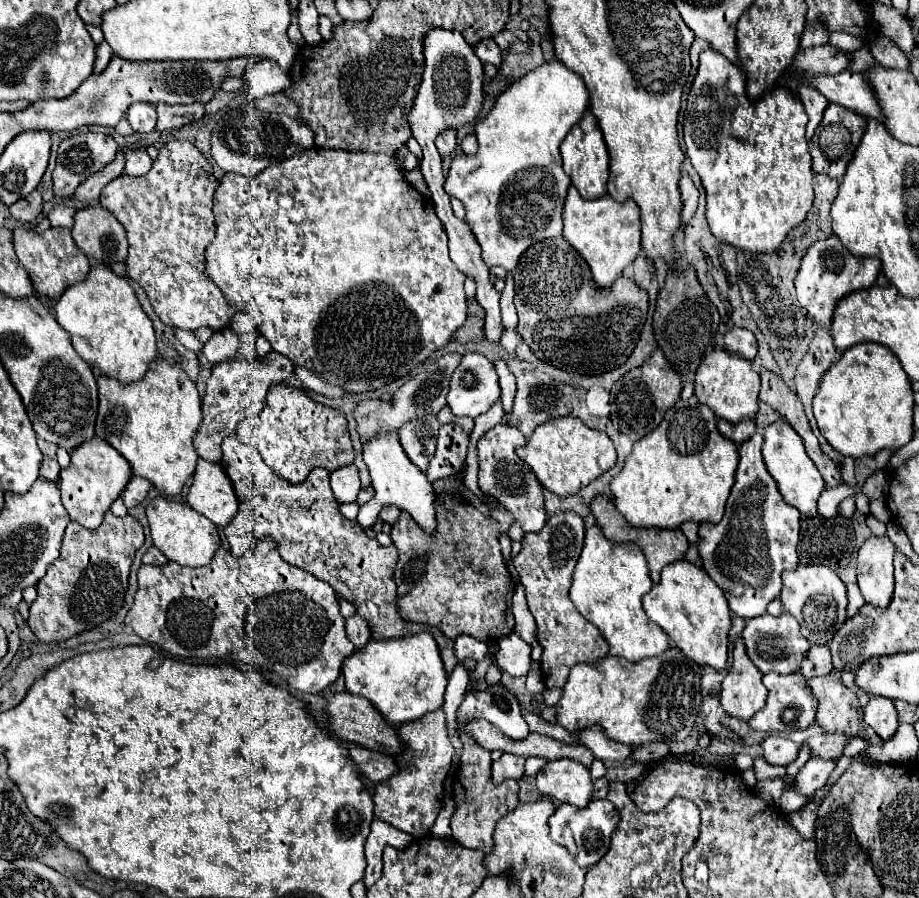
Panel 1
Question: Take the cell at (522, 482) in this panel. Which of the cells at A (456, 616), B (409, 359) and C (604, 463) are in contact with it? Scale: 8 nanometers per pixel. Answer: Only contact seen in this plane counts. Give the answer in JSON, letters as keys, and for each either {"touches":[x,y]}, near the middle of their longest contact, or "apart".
{"A":{"touches":[510,512]},"B":"apart","C":{"touches":[528,465]}}

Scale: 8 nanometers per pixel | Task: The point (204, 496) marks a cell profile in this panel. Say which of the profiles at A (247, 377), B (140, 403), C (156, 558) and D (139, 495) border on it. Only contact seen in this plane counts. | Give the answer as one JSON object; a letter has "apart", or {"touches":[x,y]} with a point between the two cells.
{"A":{"touches":[210,462]},"B":{"touches":[195,468]},"C":"apart","D":"apart"}

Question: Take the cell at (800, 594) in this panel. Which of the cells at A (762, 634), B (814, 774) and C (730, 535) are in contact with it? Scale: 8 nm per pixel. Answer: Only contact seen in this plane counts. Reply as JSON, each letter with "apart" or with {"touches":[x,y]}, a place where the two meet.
{"A":{"touches":[799,627]},"B":"apart","C":{"touches":[781,578]}}

